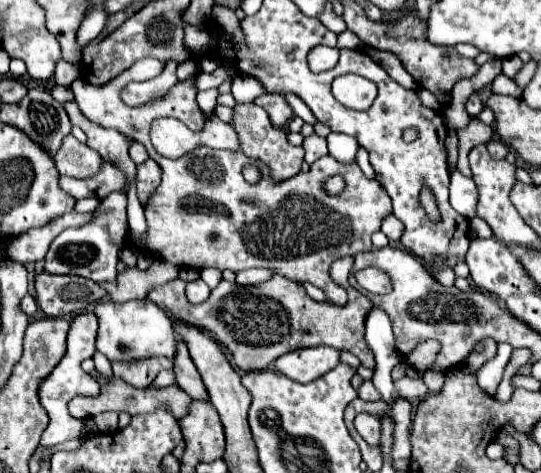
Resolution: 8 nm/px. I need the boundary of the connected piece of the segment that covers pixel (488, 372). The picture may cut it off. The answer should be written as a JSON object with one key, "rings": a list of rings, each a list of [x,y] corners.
{"rings":[[[501,342],[501,344],[499,344],[499,350],[497,350],[497,356],[477,370],[477,374],[479,374],[479,384],[483,386],[483,390],[485,390],[489,396],[495,394],[495,390],[497,390],[497,386],[499,386],[499,382],[501,382],[501,376],[503,376],[503,368],[505,368],[511,352],[513,352],[513,346],[507,344],[507,342]]]}

